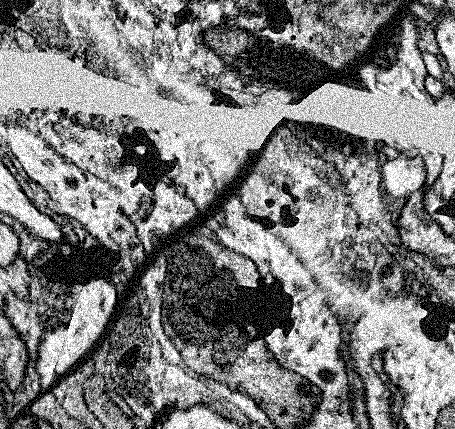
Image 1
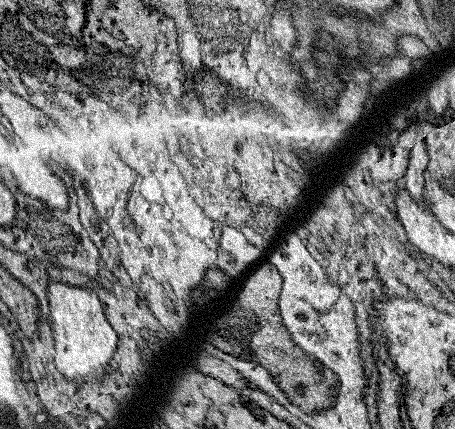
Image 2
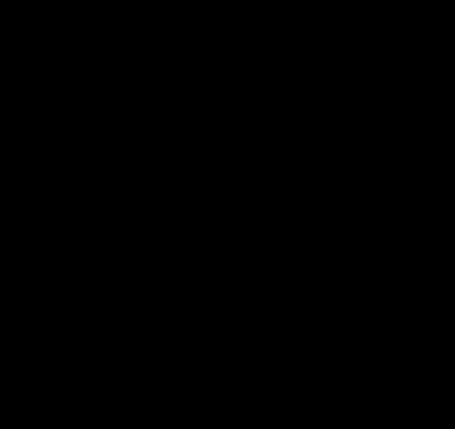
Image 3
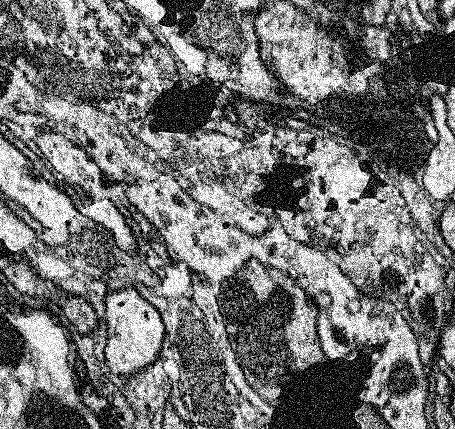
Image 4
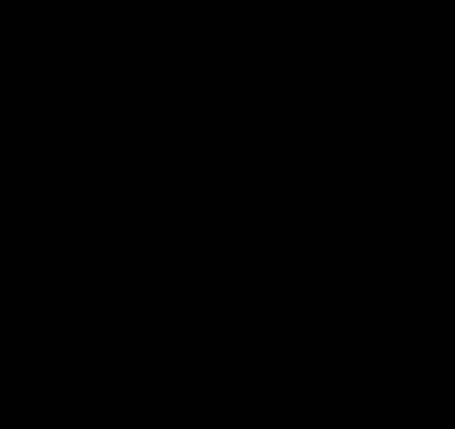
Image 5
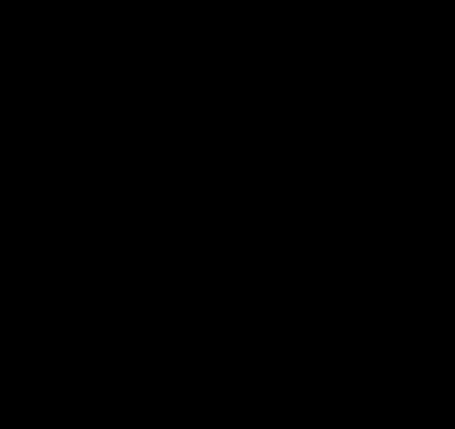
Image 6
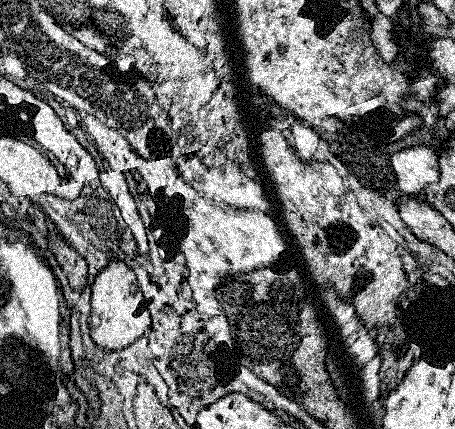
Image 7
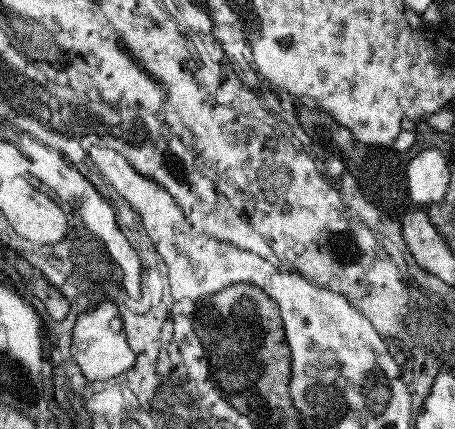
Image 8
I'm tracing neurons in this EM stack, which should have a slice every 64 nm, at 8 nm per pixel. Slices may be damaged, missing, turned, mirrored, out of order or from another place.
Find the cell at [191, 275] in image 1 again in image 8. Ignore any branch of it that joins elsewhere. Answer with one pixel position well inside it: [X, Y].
[241, 329]

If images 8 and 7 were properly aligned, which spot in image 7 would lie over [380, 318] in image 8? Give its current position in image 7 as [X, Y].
[375, 304]

